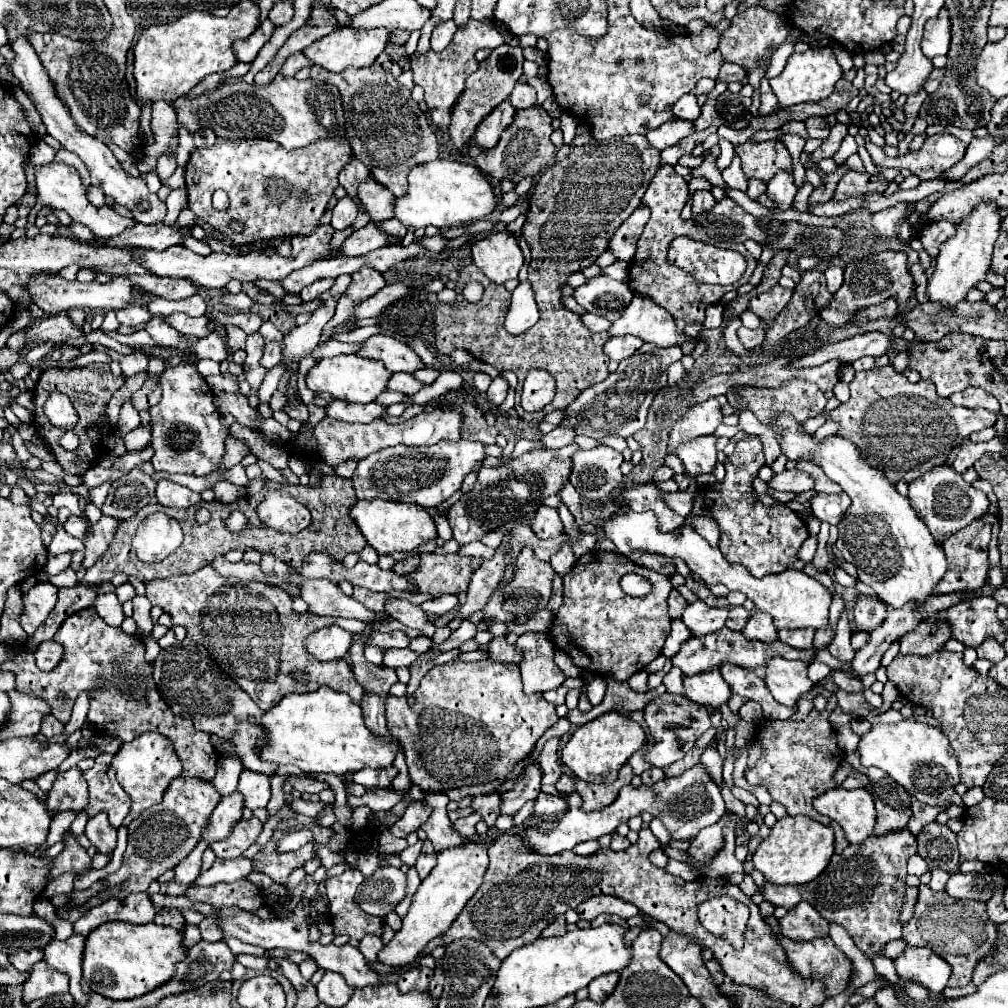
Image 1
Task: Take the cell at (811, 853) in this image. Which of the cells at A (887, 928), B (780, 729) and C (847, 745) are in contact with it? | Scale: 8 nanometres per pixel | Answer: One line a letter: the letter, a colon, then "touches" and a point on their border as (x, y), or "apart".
A: touches (806, 882)
B: touches (810, 817)
C: apart

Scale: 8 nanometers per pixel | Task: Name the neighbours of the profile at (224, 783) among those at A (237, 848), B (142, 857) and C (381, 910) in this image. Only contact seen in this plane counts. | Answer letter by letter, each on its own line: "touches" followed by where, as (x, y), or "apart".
A: apart
B: touches (215, 789)
C: apart

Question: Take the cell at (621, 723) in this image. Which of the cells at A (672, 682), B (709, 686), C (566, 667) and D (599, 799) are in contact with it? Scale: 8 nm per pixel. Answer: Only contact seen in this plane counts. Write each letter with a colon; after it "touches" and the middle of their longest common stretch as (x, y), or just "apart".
A: apart
B: apart
C: apart
D: touches (602, 782)

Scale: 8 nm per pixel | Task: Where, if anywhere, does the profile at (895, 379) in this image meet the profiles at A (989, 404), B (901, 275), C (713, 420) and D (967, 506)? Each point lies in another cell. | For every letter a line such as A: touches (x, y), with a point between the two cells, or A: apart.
A: touches (971, 408)
B: apart
C: apart
D: touches (926, 472)

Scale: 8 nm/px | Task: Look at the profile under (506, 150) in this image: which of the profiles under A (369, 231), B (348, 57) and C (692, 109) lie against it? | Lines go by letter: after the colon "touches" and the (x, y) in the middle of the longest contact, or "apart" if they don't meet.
A: apart
B: apart
C: apart

